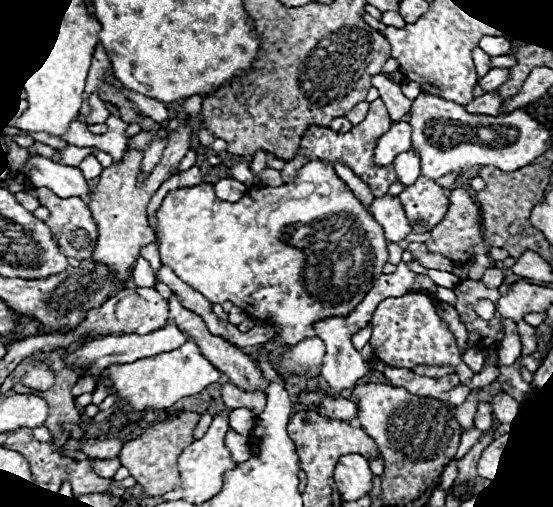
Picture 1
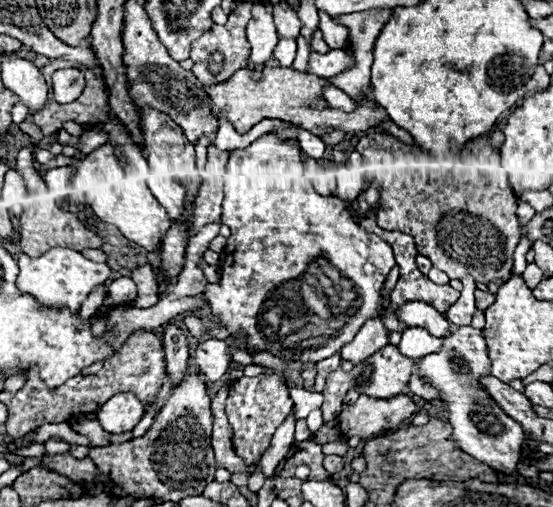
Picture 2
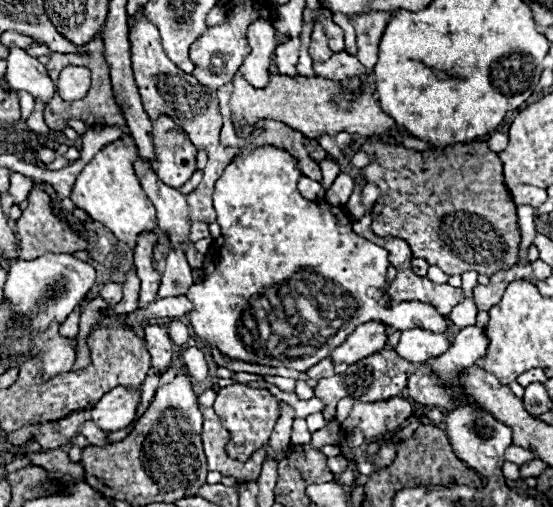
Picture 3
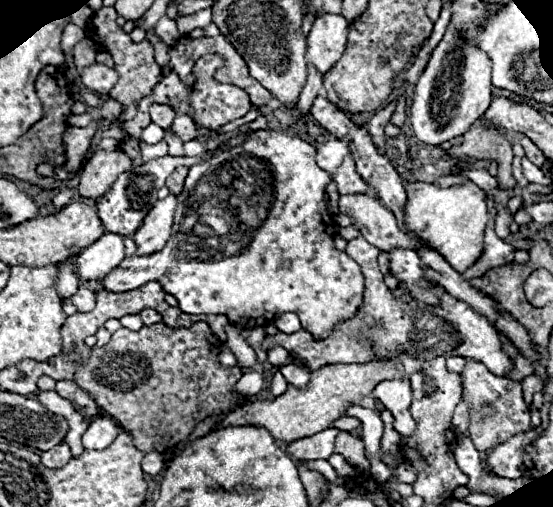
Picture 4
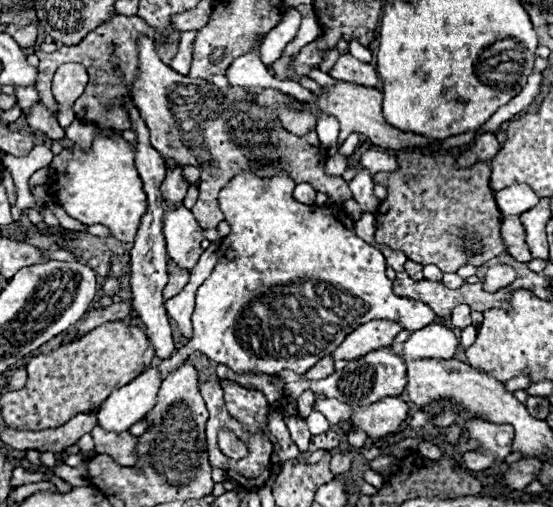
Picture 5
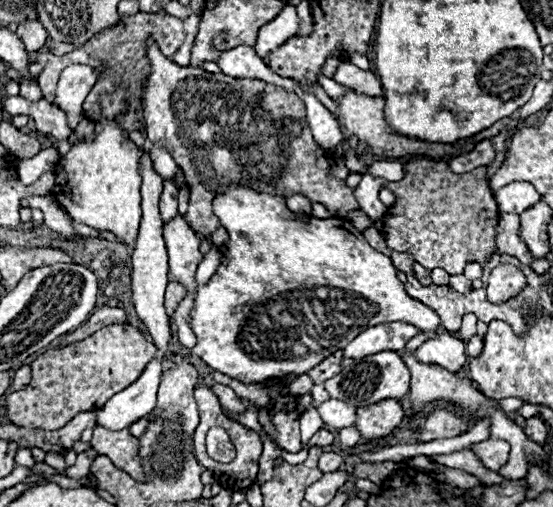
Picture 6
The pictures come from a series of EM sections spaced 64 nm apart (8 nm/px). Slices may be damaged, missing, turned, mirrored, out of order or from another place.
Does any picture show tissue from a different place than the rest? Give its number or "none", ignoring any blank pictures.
none

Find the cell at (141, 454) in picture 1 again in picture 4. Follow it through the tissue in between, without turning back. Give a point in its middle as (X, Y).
(484, 143)

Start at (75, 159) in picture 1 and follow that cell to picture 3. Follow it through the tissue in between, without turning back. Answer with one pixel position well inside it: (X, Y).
(288, 19)

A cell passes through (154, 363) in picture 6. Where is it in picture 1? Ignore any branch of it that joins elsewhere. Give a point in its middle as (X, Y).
(354, 477)

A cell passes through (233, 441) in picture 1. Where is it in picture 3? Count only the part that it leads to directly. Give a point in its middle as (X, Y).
(70, 327)

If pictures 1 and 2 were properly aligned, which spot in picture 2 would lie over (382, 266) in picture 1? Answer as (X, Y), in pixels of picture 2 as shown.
(313, 354)

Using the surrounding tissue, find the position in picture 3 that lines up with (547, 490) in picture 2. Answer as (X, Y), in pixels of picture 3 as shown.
(532, 494)

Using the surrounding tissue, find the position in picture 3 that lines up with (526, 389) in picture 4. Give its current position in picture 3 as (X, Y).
(139, 5)

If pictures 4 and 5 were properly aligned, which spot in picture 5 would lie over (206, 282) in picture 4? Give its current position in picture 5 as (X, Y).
(351, 268)

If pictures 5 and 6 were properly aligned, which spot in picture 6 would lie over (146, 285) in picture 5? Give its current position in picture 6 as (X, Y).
(147, 290)

